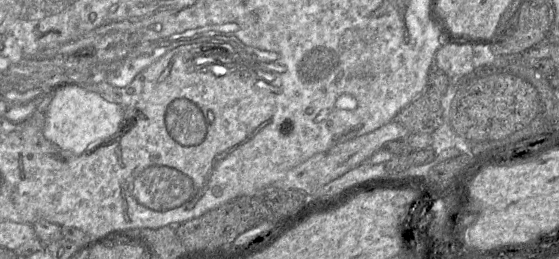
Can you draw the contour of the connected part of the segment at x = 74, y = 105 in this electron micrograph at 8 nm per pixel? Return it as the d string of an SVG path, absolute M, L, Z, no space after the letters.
M61 85L53 92L46 113L45 138L63 150L83 154L95 141L109 139L122 130L123 111L119 104L105 99L100 93L77 85Z

